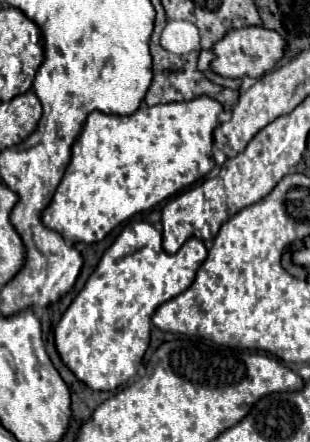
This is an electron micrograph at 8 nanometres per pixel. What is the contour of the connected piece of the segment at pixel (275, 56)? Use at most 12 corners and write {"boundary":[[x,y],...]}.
{"boundary":[[264,26],[230,30],[210,68],[258,76],[284,58],[286,40]]}

